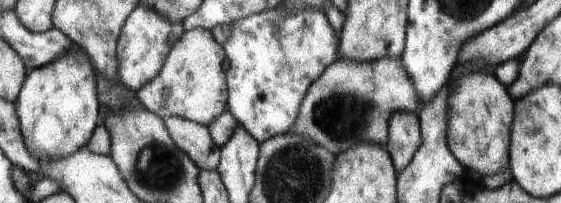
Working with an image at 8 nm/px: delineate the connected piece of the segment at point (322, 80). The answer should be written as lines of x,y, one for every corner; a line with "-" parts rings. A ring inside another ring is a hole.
401,56
399,58
381,58
371,62
356,62
341,58
327,67
320,78
312,83
311,89
305,94
304,101
301,102
300,115
291,132
305,136
317,143
318,146
333,151
335,154
343,153
357,143
385,146
388,141
388,123
391,121
392,115
397,111
417,113
421,107
420,95
404,68

